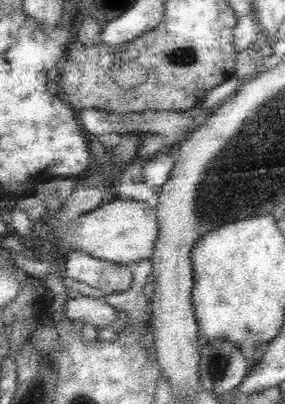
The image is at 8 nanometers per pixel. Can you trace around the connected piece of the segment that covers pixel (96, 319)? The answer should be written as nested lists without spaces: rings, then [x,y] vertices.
[[[80,296],[80,298],[69,299],[65,304],[66,317],[70,321],[80,320],[84,323],[97,324],[103,326],[110,325],[115,321],[116,309],[104,302],[103,298]]]

